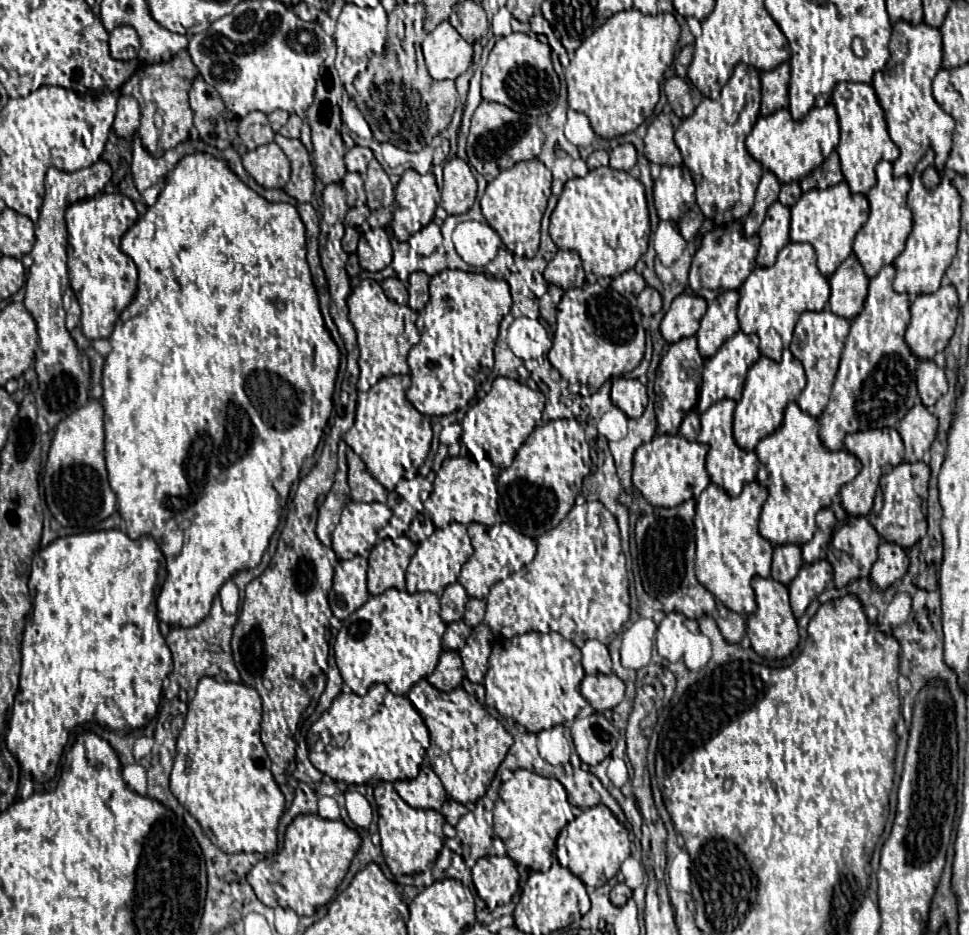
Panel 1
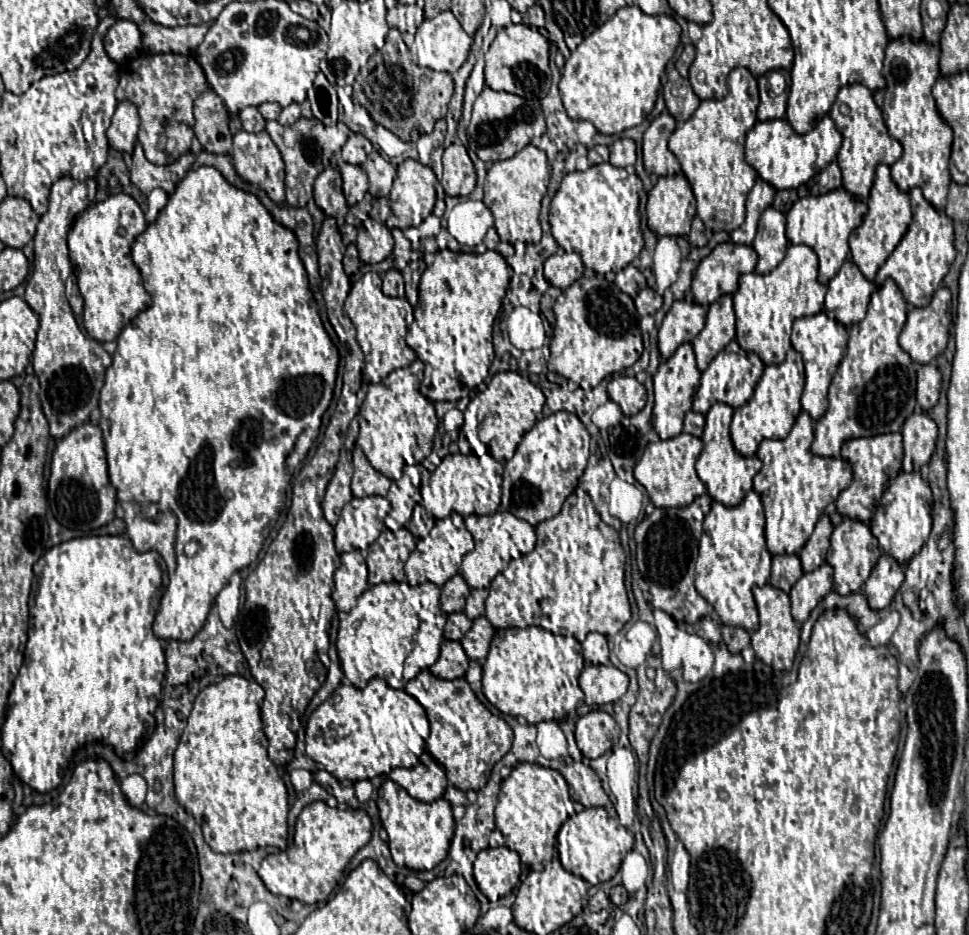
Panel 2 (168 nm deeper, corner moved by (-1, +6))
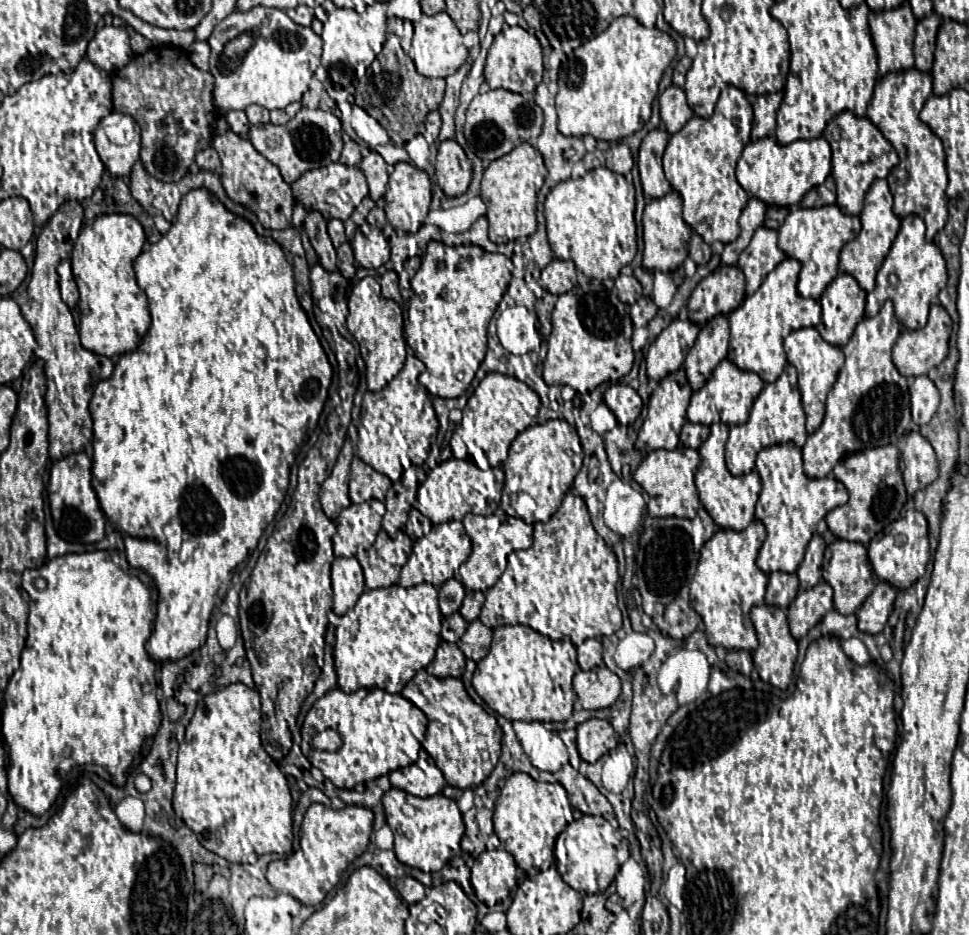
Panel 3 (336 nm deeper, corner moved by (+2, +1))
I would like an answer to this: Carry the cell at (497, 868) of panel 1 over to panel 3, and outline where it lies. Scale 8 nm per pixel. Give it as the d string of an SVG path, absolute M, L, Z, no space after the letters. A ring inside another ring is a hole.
M503 849L483 851L470 870L475 895L487 907L495 907L503 899L511 897L511 891L517 887L517 863L511 853Z

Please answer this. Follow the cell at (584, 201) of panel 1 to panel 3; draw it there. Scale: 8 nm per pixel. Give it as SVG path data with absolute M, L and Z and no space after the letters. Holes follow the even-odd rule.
M597 167L587 171L581 179L567 179L555 185L545 199L545 219L547 219L547 237L551 251L557 259L571 259L577 271L585 273L591 279L615 279L625 265L633 261L637 253L635 213L635 189L627 179L619 173L609 171L607 167Z

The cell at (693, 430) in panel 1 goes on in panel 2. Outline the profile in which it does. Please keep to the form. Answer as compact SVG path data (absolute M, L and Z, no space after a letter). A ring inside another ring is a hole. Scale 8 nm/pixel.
M690 410L684 418L684 432L692 436L702 436L702 428L704 428L704 414Z

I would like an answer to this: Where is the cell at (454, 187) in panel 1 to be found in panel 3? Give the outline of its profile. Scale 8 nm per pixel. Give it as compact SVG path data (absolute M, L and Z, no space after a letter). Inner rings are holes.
M455 139L441 141L435 161L435 175L447 197L457 197L467 191L473 175L473 165Z

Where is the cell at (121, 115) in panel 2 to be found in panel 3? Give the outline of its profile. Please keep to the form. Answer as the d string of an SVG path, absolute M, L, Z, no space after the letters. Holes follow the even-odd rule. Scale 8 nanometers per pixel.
M99 125L95 129L95 145L97 145L97 153L103 161L103 165L107 167L107 171L111 173L111 177L115 177L115 179L129 177L131 167L139 159L139 137L135 137L129 145L121 147L121 145L111 143L103 131L103 125Z

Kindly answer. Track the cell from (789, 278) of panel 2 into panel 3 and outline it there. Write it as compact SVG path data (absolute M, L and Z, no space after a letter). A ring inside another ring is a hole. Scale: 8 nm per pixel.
M785 259L779 263L761 283L761 287L727 317L731 329L729 355L727 359L743 371L757 373L765 383L777 381L779 373L787 365L787 357L783 351L783 339L803 327L817 327L821 321L819 301L799 297L797 293L797 277L801 265L795 259Z

